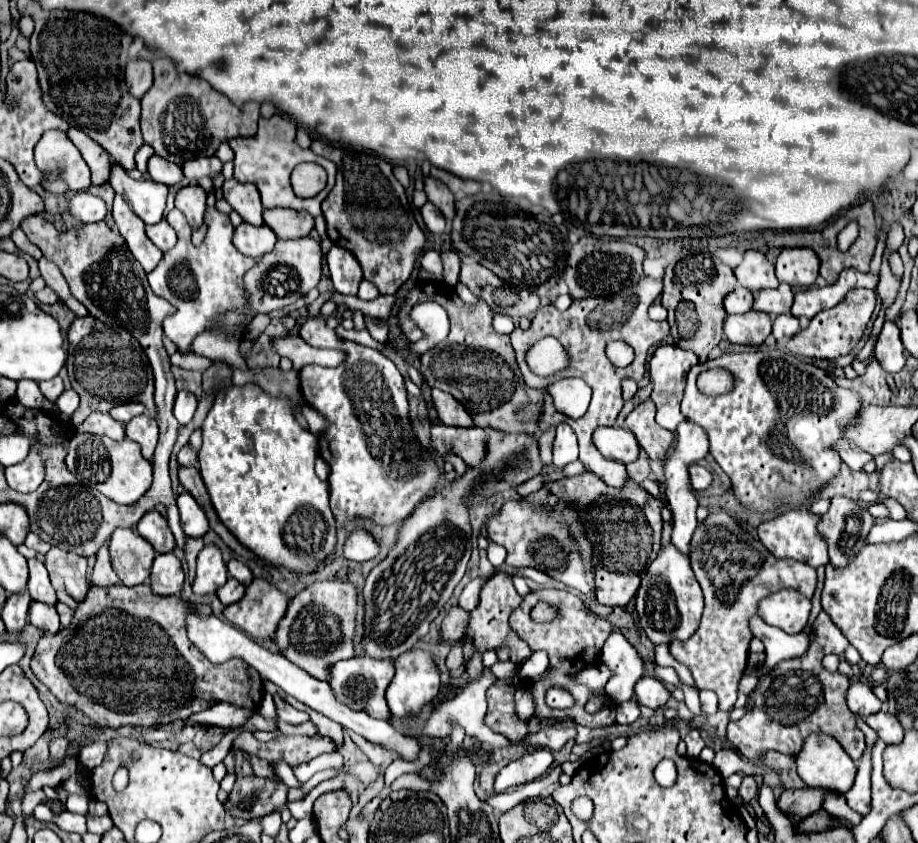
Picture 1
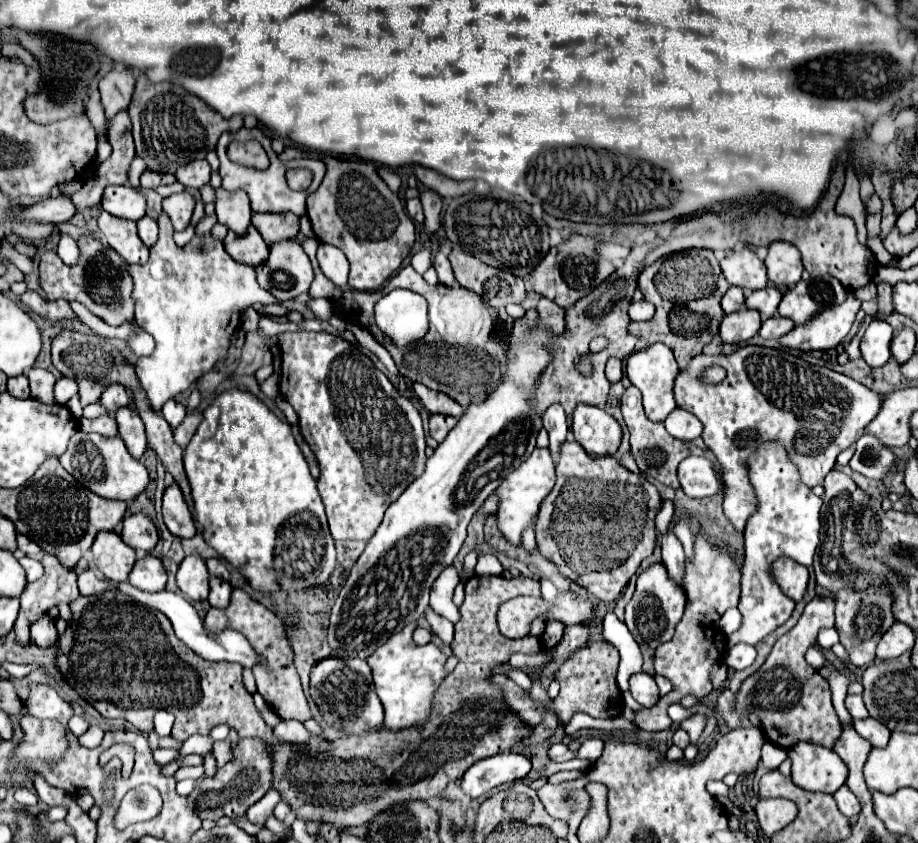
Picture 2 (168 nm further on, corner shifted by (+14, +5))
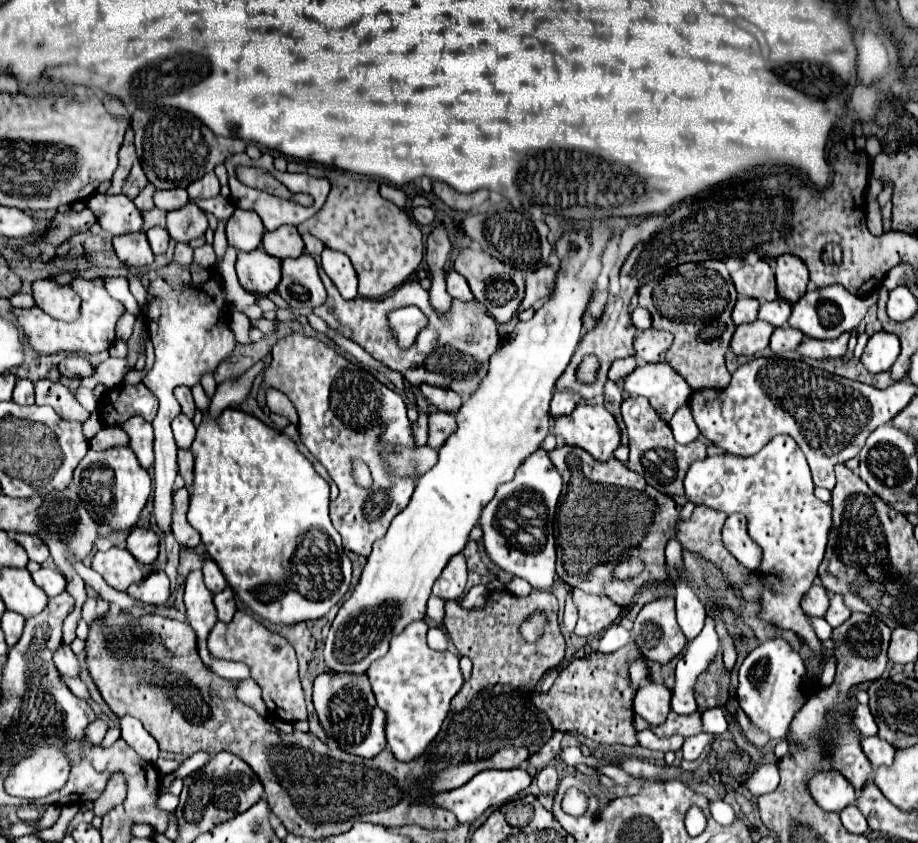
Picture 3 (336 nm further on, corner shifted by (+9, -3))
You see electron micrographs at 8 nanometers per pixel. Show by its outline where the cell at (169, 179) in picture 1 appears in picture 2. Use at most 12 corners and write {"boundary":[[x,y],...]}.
{"boundary":[[158,172],[142,174],[142,188],[158,186],[176,182],[174,176],[160,176]]}

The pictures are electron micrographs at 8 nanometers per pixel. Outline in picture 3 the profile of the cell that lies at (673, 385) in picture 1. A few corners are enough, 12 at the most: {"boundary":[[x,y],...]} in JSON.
{"boundary":[[643,364],[625,378],[669,422],[691,396],[671,364]]}

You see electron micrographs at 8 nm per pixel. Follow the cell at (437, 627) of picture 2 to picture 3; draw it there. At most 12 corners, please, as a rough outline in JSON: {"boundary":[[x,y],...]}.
{"boundary":[[431,596],[427,618],[437,626],[443,624],[443,600]]}

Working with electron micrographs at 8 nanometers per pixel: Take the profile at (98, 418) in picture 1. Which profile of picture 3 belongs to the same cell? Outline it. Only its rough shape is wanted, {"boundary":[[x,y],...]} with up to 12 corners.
{"boundary":[[101,428],[91,450],[125,446],[129,436],[117,428]]}

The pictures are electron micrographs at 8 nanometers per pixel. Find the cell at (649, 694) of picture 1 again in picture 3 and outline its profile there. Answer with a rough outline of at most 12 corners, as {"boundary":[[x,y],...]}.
{"boundary":[[645,682],[633,706],[657,726],[671,710],[667,686]]}

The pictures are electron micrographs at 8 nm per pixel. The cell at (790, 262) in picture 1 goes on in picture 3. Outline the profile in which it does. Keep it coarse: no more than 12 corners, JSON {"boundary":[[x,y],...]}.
{"boundary":[[793,254],[777,262],[779,296],[797,302],[809,282],[807,266]]}

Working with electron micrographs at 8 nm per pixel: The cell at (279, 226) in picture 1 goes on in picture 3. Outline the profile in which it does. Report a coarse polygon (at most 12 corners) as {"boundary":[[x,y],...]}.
{"boundary":[[295,226],[265,232],[261,244],[279,260],[303,254]]}

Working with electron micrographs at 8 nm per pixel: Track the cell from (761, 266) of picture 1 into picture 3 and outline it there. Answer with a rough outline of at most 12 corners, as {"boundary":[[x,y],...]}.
{"boundary":[[765,260],[745,264],[731,278],[739,296],[777,298]]}

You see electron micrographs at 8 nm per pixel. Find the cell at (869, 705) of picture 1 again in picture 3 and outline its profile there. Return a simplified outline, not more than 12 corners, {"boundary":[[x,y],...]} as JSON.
{"boundary":[[857,704],[853,722],[863,736],[875,736],[877,724],[869,706]]}

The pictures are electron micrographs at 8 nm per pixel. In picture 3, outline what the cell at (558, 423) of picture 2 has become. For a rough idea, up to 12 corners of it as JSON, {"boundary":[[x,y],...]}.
{"boundary":[[555,392],[551,416],[567,416],[581,402],[575,392]]}

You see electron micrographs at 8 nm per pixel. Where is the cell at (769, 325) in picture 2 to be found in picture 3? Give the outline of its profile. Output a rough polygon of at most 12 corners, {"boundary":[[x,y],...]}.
{"boundary":[[781,326],[773,330],[769,348],[773,352],[795,350],[803,334]]}

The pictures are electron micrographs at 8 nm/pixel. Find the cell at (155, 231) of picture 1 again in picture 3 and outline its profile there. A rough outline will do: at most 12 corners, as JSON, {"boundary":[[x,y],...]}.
{"boundary":[[155,226],[147,230],[151,250],[163,254],[169,244],[169,232]]}

